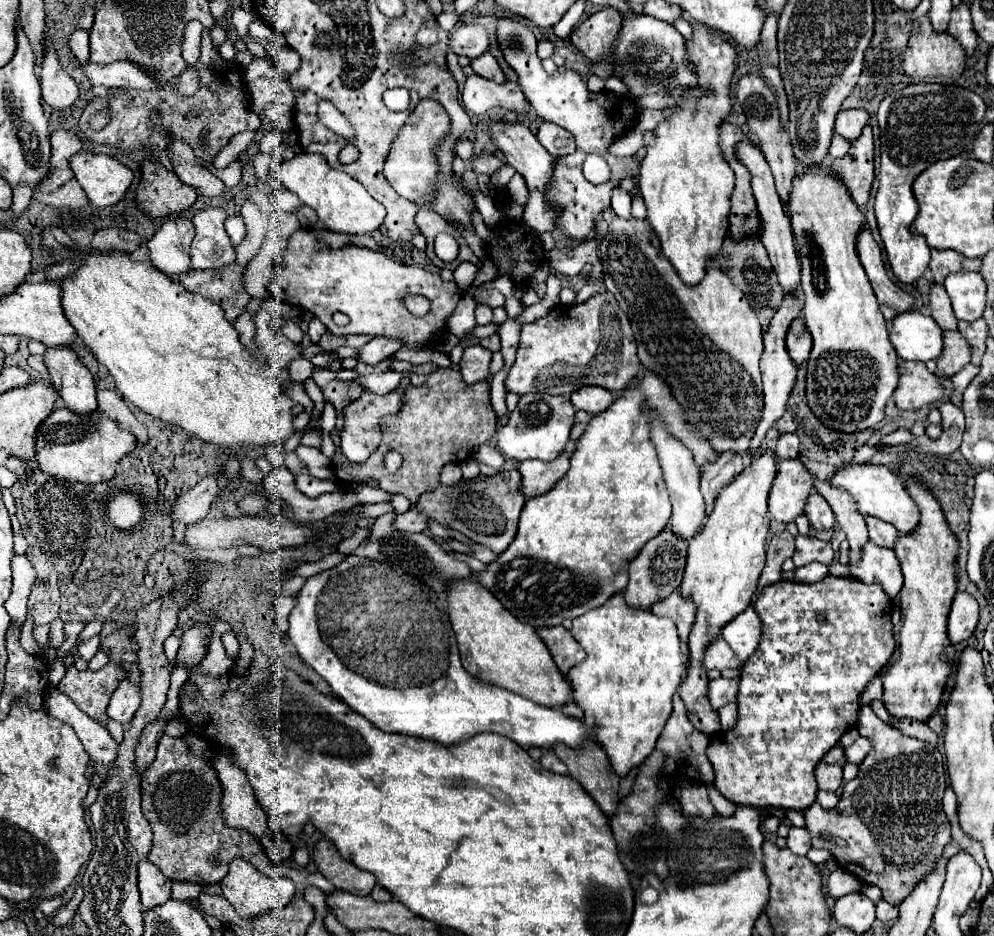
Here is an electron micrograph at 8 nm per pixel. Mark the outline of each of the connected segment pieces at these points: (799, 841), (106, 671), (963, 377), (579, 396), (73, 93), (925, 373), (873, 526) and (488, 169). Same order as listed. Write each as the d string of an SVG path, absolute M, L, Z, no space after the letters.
M789 828L789 836L787 836L787 848L797 854L797 856L805 856L811 848L811 836L807 828Z
M109 662L95 672L77 672L77 668L71 664L57 688L65 696L69 696L85 714L99 722L105 722L105 708L123 678L125 668L115 662Z
M967 364L963 370L959 370L955 376L951 376L951 382L953 382L955 388L965 390L965 388L971 384L971 380L973 380L975 376L977 376L977 366Z
M585 386L571 394L571 404L577 410L585 410L591 414L605 412L613 404L613 400L615 400L615 396L609 390L597 388L597 386Z
M47 40L45 60L41 62L41 72L39 72L39 82L41 82L43 100L55 110L65 110L73 106L73 102L79 98L79 88L75 80L59 66L51 40Z
M899 360L899 386L893 400L899 410L919 410L935 404L943 396L937 376L931 374L923 362Z
M867 516L865 520L867 520L871 542L875 542L877 546L883 546L883 548L895 548L899 532L891 524L885 524L885 522L881 522L879 518L873 518L873 516Z
M489 154L489 156L479 156L479 158L475 158L473 164L471 164L471 170L473 170L475 174L487 174L487 176L491 176L491 174L497 172L501 166L503 166L503 162L501 162L497 156Z

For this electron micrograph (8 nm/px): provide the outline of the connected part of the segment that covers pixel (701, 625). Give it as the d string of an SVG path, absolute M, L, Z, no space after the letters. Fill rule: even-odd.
M771 450L759 456L751 466L747 466L729 486L721 490L715 500L713 512L707 516L701 532L689 542L687 566L681 582L681 596L691 600L697 608L695 624L689 634L689 670L681 682L677 694L685 702L687 716L691 724L705 732L719 732L719 716L709 704L709 678L703 666L703 654L729 620L745 612L751 596L757 590L759 576L765 568L765 540L769 532L767 516L767 496L777 474L777 462Z

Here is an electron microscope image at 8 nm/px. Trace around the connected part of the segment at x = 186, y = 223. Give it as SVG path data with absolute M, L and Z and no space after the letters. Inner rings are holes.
M177 216L155 232L155 236L147 242L151 264L167 276L179 276L191 272L191 240L195 236L195 226L191 220Z

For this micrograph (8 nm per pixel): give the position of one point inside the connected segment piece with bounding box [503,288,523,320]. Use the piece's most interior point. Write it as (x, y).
(514, 309)

